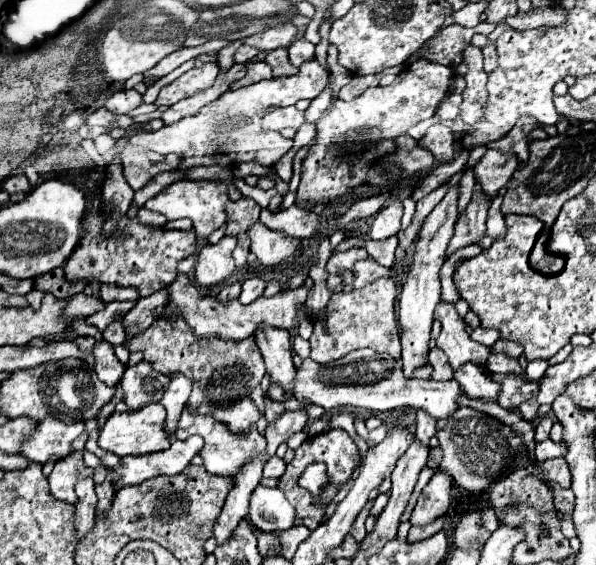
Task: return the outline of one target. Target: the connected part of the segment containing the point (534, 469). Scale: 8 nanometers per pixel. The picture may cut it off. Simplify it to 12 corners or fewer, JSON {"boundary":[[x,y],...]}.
{"boundary":[[565,458],[529,462],[527,474],[571,486]]}

